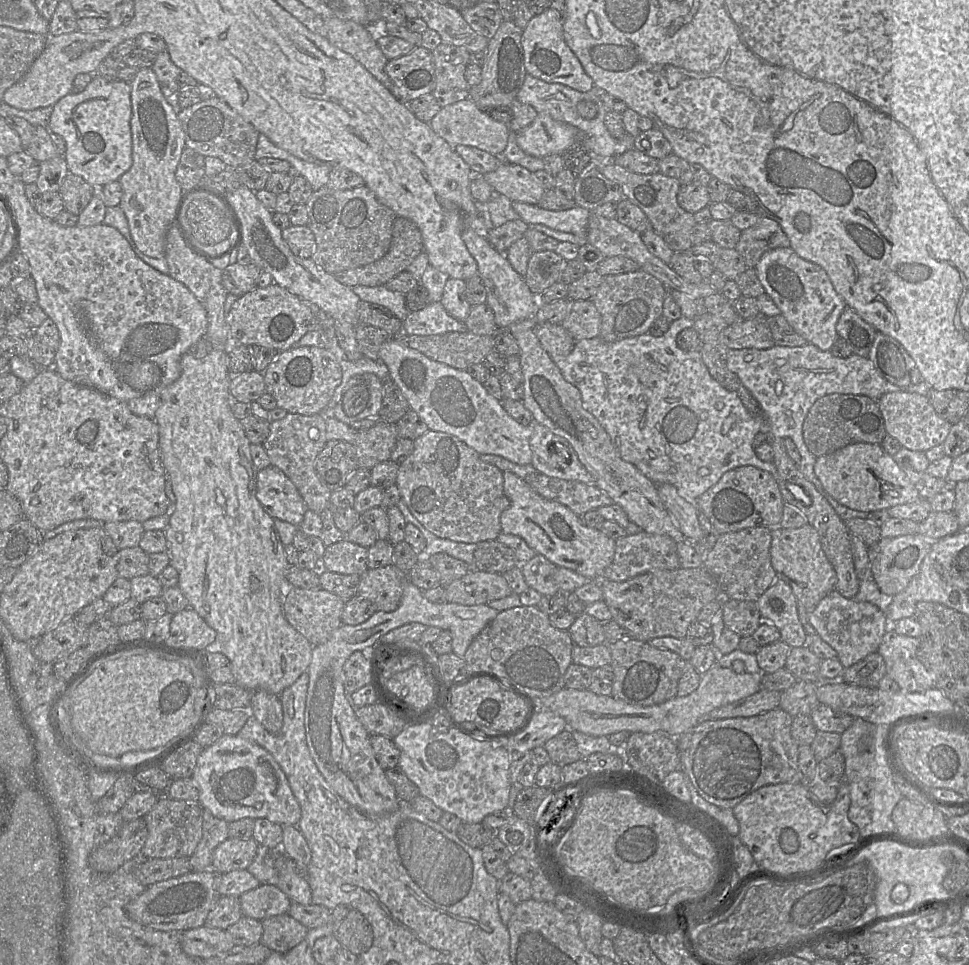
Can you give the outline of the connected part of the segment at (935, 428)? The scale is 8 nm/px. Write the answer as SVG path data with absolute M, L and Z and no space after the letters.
M907 390L889 392L881 396L878 406L884 419L886 433L909 450L925 452L943 444L951 428L951 424L936 413L928 397L918 393Z

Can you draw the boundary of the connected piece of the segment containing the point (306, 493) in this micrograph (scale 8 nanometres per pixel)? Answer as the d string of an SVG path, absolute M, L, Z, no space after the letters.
M287 413L284 418L270 422L269 436L262 444L271 465L279 468L294 483L307 509L318 514L325 514L329 510L329 498L332 493L320 482L314 468L315 459L326 442L325 416Z

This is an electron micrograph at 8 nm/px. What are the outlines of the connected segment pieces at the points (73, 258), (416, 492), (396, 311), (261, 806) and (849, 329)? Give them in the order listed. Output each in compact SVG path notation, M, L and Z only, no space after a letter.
M17 177L7 195L13 208L20 231L20 253L27 258L31 277L35 281L38 294L38 304L58 327L60 346L56 351L54 369L65 379L74 383L97 389L118 400L127 402L130 399L144 396L148 393L158 393L174 382L180 375L180 360L194 344L204 336L207 330L207 314L202 304L181 282L168 274L163 274L138 258L127 239L114 227L104 223L94 226L61 226L55 219L44 217L28 200L25 193L25 183Z
M428 430L414 440L412 453L399 464L396 486L413 516L439 538L462 543L480 543L497 539L501 533L500 516L510 501L503 491L503 472L480 459L480 453L457 437Z
M385 285L375 287L354 286L351 289L361 301L381 305L389 309L401 321L404 321L409 314L405 304L406 294L392 291Z
M223 734L216 742L202 749L197 758L192 778L199 789L199 803L217 818L230 823L242 818L265 818L273 823L297 826L301 807L288 779L274 757L253 741L236 735Z
M846 306L841 313L836 324L836 331L852 349L853 354L868 357L877 330L850 306Z

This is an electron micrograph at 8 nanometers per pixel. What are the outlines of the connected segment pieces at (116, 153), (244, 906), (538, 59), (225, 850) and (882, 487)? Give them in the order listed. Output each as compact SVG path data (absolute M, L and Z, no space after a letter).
M93 74L91 82L82 92L69 93L53 105L48 130L50 133L60 135L66 143L64 159L68 171L82 177L92 186L104 186L119 180L132 166L131 116L131 82L118 79L108 81L97 74Z
M260 884L239 897L242 916L262 921L266 918L285 914L292 901L273 884Z
M548 8L530 19L522 31L521 45L524 66L531 76L547 83L560 83L580 92L587 92L593 88L593 80L584 71L564 39L563 16L554 8Z
M228 837L214 849L211 869L217 874L246 869L254 860L258 846L253 838Z
M854 443L831 454L819 456L814 472L824 490L840 504L871 513L923 499L892 456L880 444Z

